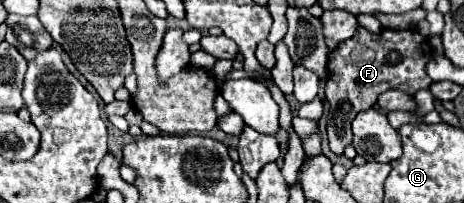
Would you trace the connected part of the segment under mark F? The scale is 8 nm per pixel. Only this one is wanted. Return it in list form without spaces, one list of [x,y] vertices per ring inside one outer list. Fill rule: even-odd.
[[[358,27],[358,33],[354,35],[354,39],[348,39],[344,43],[338,45],[338,49],[334,53],[330,53],[328,59],[328,71],[330,77],[326,81],[326,101],[330,103],[330,111],[328,111],[328,145],[330,151],[334,155],[342,155],[344,149],[348,145],[352,145],[352,121],[354,117],[364,111],[370,109],[372,105],[376,105],[376,99],[380,93],[390,91],[390,89],[400,89],[404,93],[414,95],[418,89],[428,89],[432,79],[426,73],[426,63],[430,59],[430,45],[428,39],[422,37],[416,31],[394,31],[394,29],[384,29],[382,33],[370,33],[364,27]]]

